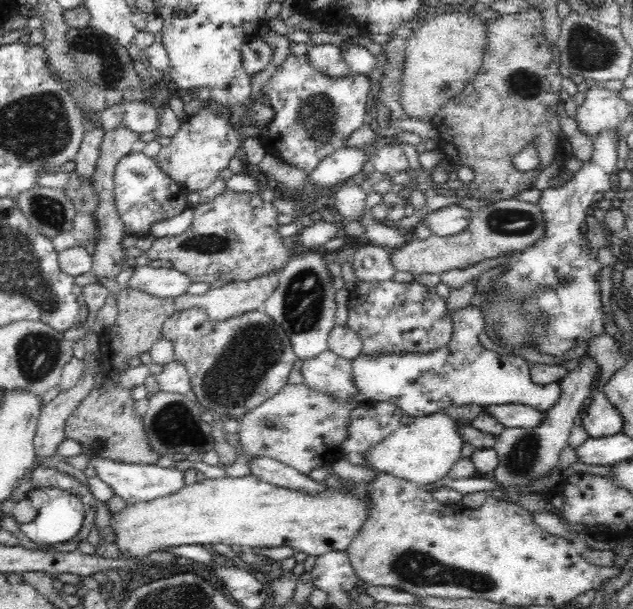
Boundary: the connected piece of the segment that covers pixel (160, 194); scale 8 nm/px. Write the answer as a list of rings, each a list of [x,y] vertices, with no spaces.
[[[139,148],[124,155],[117,162],[113,179],[114,203],[116,203],[116,211],[120,213],[120,219],[124,222],[125,233],[136,237],[151,234],[152,224],[170,220],[187,207],[188,190],[166,176],[155,159],[144,155]]]

